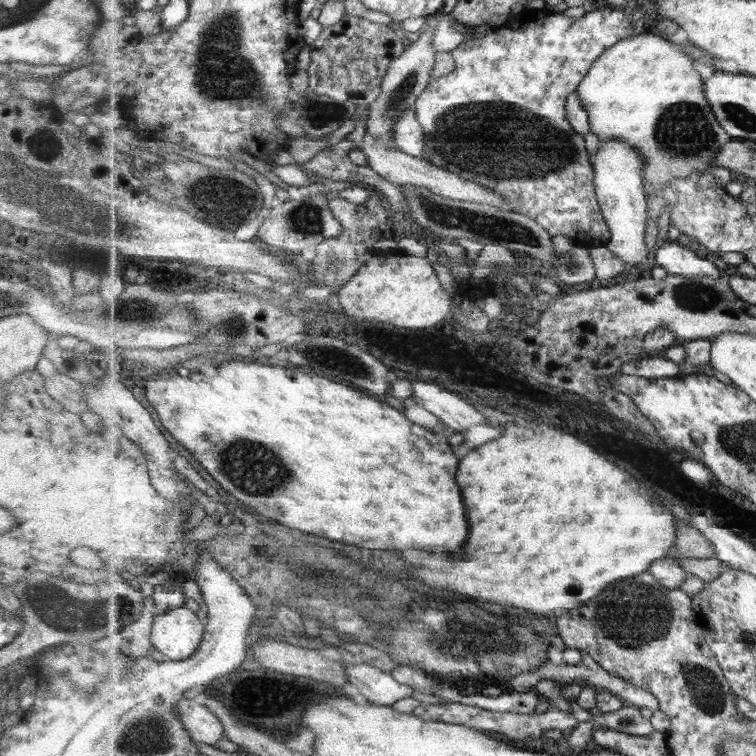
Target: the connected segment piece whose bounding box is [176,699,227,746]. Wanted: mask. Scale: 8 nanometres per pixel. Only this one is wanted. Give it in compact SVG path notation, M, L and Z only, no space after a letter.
M200 699L183 700L181 704L177 704L176 714L187 726L193 741L214 746L223 737L227 738L217 715L201 704Z

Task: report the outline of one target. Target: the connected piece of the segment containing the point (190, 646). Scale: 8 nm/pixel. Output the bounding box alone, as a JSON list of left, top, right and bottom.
[151,605,206,661]

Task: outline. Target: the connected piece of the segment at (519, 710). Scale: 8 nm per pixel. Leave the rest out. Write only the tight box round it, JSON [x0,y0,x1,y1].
[461,690,538,714]

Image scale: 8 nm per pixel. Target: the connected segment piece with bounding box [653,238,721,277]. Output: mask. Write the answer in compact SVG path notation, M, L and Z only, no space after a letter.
M664 240L663 245L653 250L656 264L668 273L683 276L721 276L721 270L707 258L701 258L697 252L683 248L676 240Z

